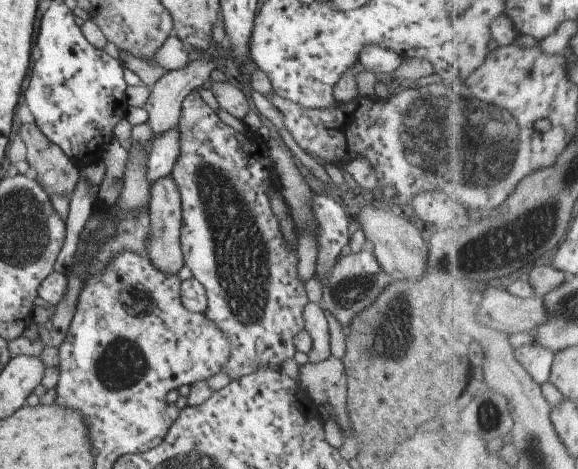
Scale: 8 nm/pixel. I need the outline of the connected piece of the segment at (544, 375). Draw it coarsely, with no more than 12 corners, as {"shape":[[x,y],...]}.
{"shape":[[540,344],[515,349],[540,383],[550,382],[557,353]]}

